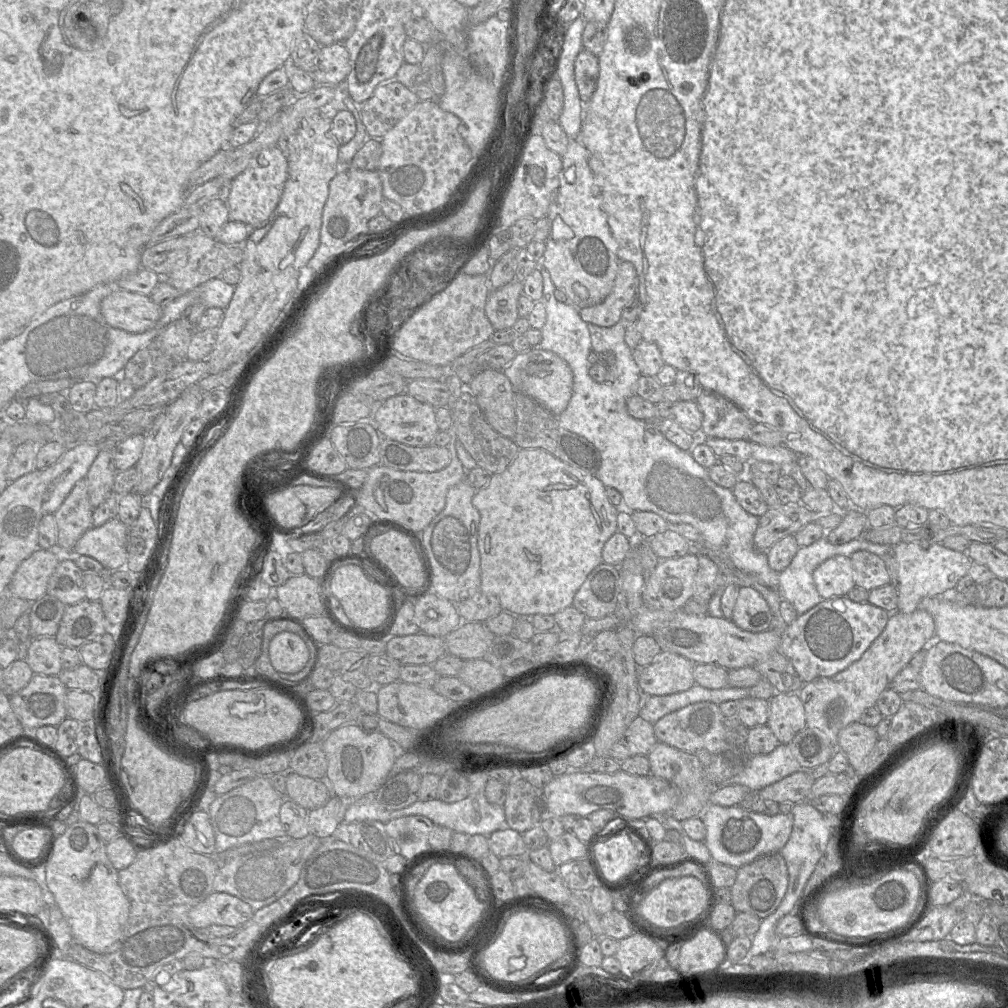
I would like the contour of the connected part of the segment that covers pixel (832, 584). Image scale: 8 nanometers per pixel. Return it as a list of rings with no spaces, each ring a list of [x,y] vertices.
[[[837,555],[827,559],[814,570],[813,580],[822,599],[846,596],[855,587],[850,557]]]

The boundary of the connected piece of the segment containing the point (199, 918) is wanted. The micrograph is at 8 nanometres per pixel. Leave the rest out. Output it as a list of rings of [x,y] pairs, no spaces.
[[[212,892],[190,910],[189,918],[197,928],[210,925],[238,927],[247,922],[254,912],[248,903],[229,893]]]

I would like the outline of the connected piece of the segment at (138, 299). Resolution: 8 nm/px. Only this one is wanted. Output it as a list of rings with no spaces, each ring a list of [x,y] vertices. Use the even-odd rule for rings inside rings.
[[[123,289],[105,297],[100,310],[111,327],[136,334],[153,329],[162,316],[162,308],[149,296]]]

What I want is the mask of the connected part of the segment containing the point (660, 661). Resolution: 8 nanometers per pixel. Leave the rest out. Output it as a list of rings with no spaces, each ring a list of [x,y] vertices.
[[[661,652],[651,664],[638,670],[638,685],[646,696],[664,696],[683,692],[696,684],[693,669],[695,663],[671,652]]]

